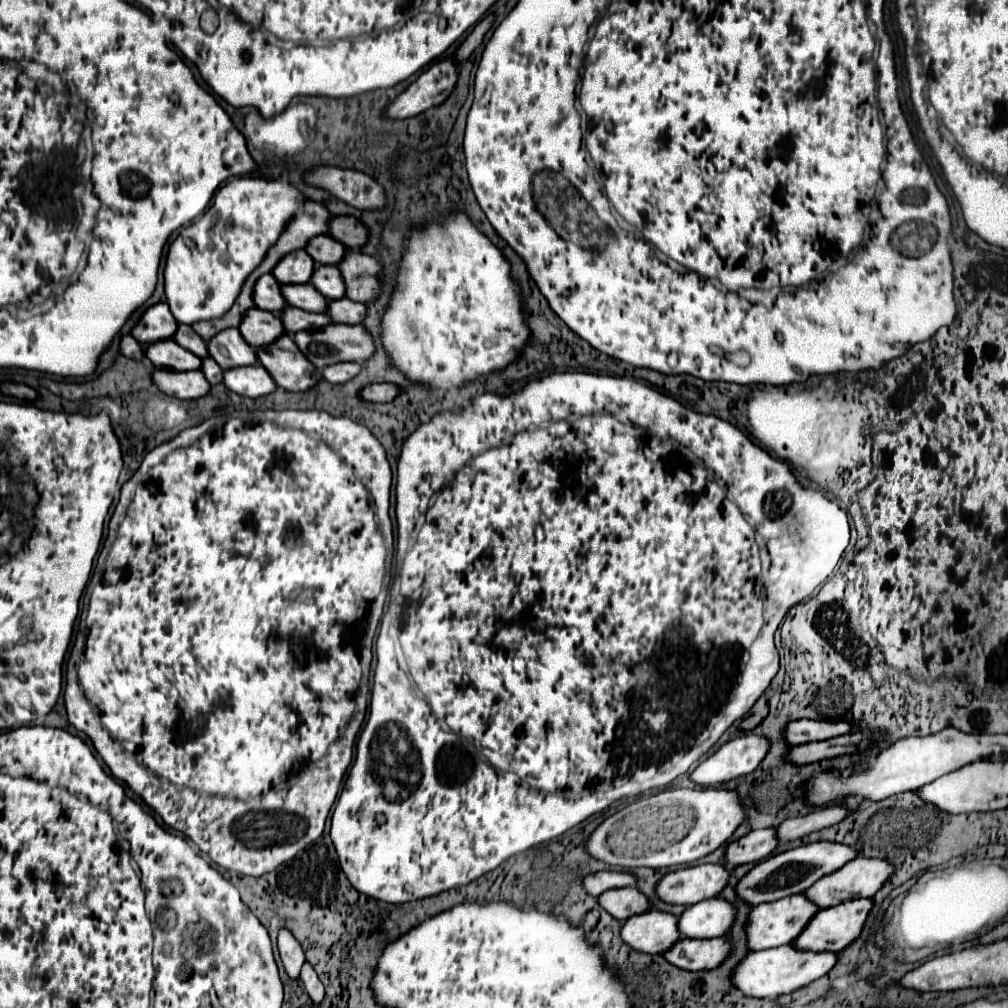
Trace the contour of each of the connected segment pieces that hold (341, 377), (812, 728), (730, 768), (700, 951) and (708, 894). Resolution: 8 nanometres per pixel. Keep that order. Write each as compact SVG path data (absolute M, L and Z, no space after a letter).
M340 362L340 364L332 364L328 368L324 368L322 376L326 380L330 380L332 384L344 384L348 380L352 380L354 376L358 376L360 372L360 364L356 362Z
M796 720L786 728L786 742L790 746L828 740L852 732L854 722L824 722L824 720Z
M748 734L734 738L708 756L692 774L690 780L700 786L718 786L758 768L770 750L766 736Z
M726 936L710 940L682 938L680 942L676 942L672 950L664 954L664 958L682 970L700 972L700 970L718 968L730 956L730 950L732 944Z
M698 864L666 874L656 892L664 902L692 906L700 900L716 898L726 888L730 874L730 868L722 864Z

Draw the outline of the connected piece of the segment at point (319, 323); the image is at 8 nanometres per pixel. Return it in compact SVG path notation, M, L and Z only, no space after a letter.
M294 306L284 308L280 318L282 318L288 334L296 334L300 330L320 330L320 328L332 324L328 314L312 314L312 312L304 312L300 308L294 308Z

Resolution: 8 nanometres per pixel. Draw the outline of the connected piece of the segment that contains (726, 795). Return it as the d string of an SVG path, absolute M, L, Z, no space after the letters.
M668 788L662 790L650 798L640 798L626 806L624 810L616 812L614 816L606 818L588 838L586 852L594 858L620 866L620 868L670 868L678 864L690 864L696 862L722 844L730 840L730 836L736 832L736 828L746 820L746 808L740 800L740 794L736 790L720 790L720 788Z

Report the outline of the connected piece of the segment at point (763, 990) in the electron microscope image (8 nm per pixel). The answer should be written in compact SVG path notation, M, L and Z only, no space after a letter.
M792 944L778 946L778 948L768 948L760 952L750 952L746 960L736 968L732 974L732 984L742 990L746 996L754 998L776 998L782 994L792 994L810 982L822 978L828 974L834 964L838 962L838 956L834 952L810 952L810 950L798 950Z

